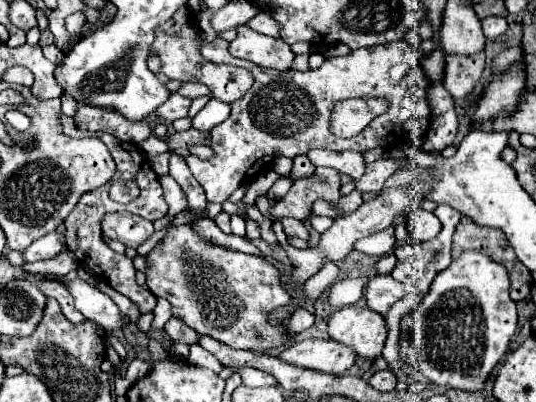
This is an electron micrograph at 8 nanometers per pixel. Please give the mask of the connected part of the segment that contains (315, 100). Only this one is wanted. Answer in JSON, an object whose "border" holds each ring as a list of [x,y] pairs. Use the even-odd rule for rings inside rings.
{"border":[[[217,38],[209,46],[203,46],[201,54],[215,64],[233,64],[251,70],[255,82],[243,98],[231,104],[229,118],[211,130],[215,158],[201,160],[197,156],[187,156],[191,174],[207,192],[209,202],[225,202],[243,180],[257,176],[263,166],[269,166],[279,156],[293,158],[297,154],[307,154],[313,148],[355,150],[361,154],[371,148],[391,148],[399,142],[399,136],[411,118],[431,118],[431,106],[427,100],[431,80],[425,76],[421,64],[417,74],[419,60],[407,40],[357,48],[349,56],[329,58],[321,68],[307,72],[265,70],[253,62],[233,58],[227,52],[227,46],[225,40]],[[349,98],[383,98],[389,102],[389,108],[373,118],[357,138],[337,138],[329,130],[329,114],[337,102]]]}

